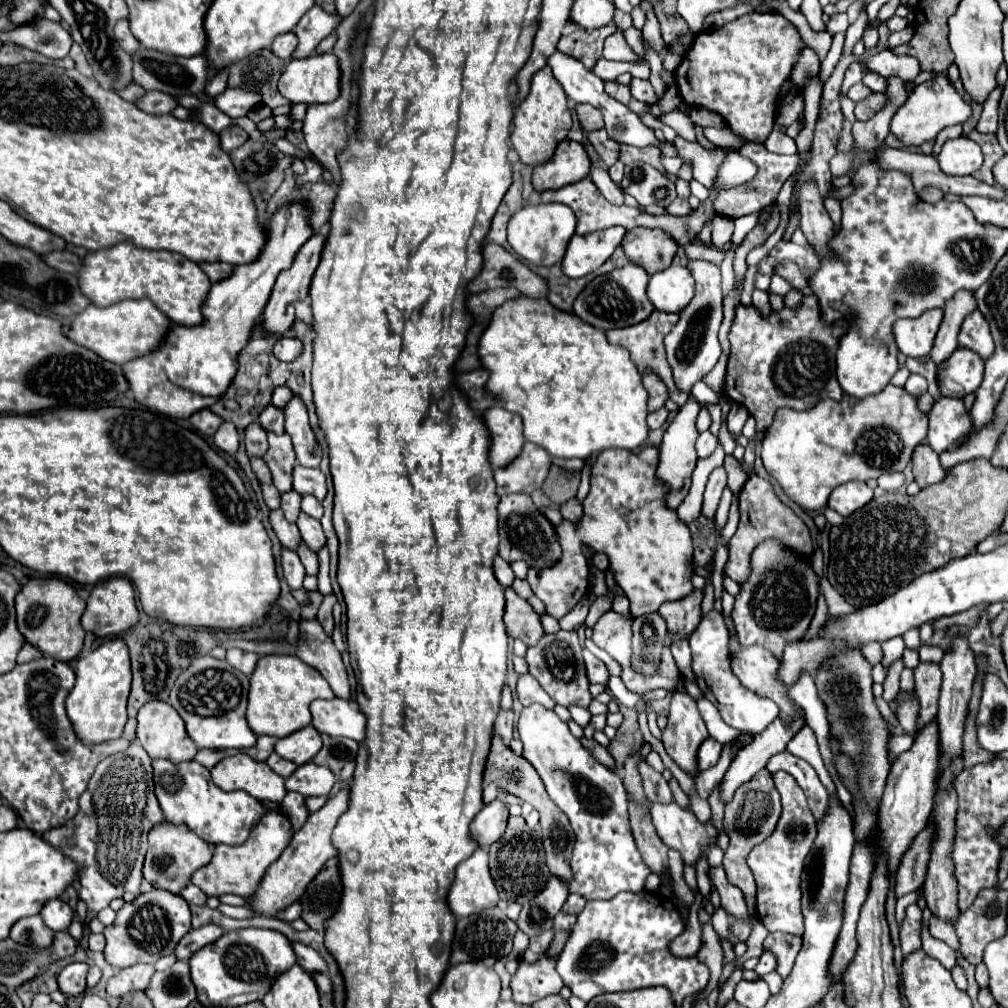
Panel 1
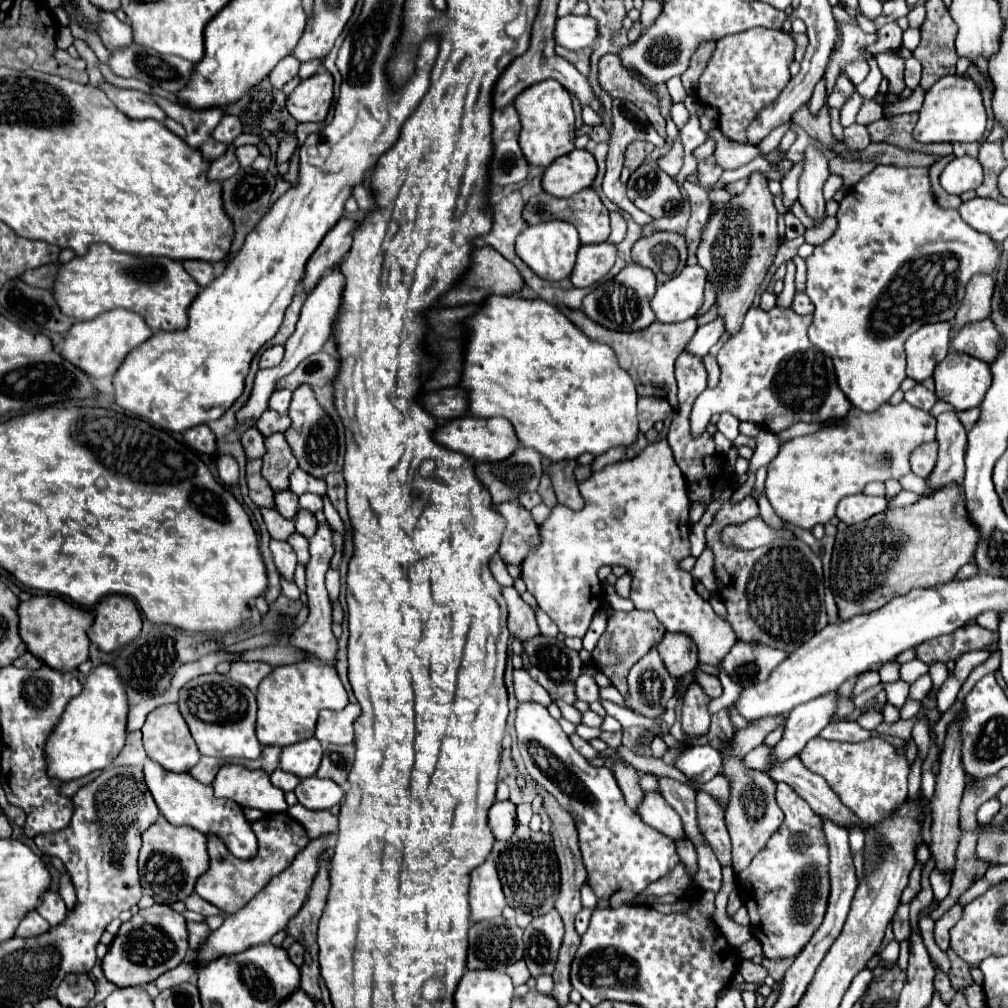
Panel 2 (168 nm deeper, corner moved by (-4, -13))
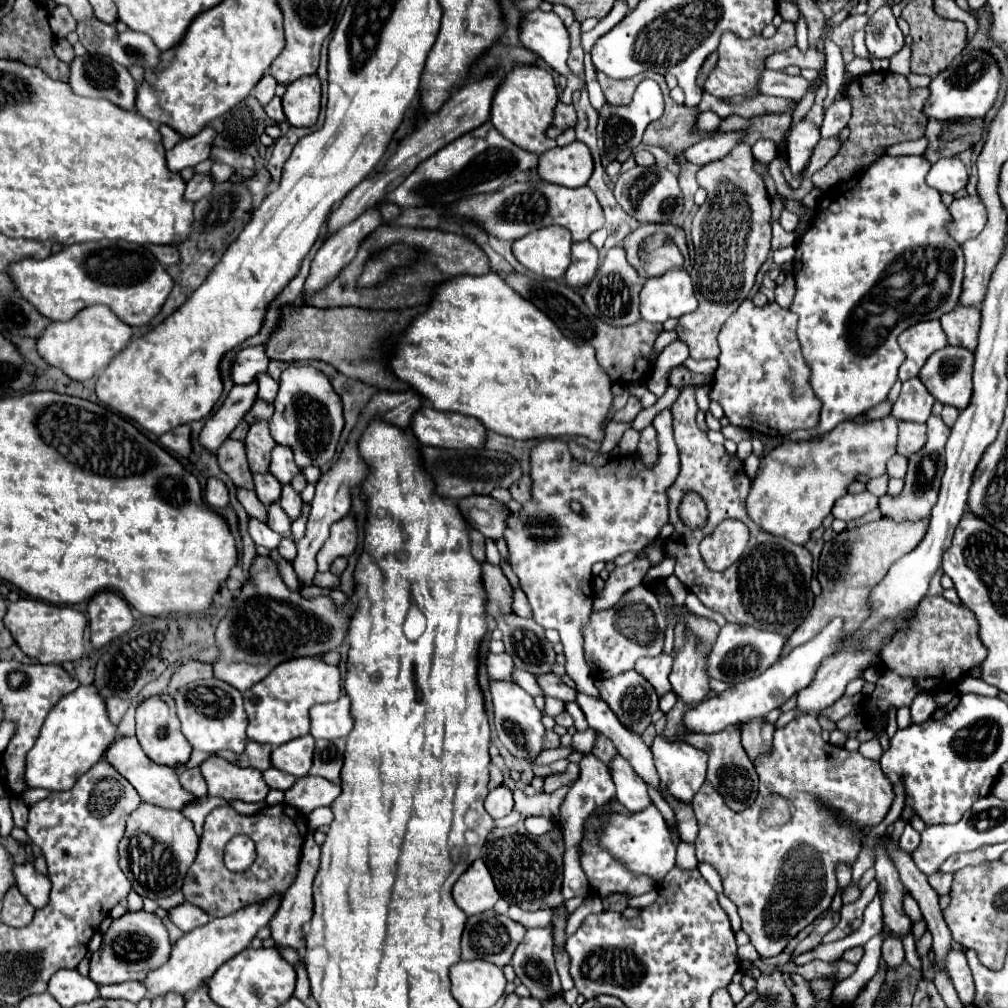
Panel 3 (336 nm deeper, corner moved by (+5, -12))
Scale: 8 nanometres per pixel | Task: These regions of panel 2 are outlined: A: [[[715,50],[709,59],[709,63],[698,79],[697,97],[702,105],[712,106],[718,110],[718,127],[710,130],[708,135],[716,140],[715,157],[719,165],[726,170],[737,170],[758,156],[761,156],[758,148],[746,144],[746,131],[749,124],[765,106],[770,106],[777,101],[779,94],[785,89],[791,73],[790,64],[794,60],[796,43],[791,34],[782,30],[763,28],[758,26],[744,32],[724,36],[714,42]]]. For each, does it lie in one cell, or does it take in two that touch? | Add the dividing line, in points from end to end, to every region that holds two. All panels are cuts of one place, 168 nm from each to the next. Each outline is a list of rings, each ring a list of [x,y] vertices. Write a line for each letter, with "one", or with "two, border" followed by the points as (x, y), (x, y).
A: two, border (718, 127), (729, 139), (745, 143)

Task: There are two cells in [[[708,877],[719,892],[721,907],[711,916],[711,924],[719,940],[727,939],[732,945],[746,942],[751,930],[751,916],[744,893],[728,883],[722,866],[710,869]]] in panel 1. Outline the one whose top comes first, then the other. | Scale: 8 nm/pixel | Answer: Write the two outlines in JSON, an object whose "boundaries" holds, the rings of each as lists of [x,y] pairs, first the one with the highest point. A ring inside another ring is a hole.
{"boundaries":[[[[722,866],[710,869],[708,877],[719,892],[720,904],[724,911],[728,912],[731,917],[742,922],[751,923],[752,919],[747,910],[744,893],[736,886],[728,883],[725,871]]],[[[716,909],[711,916],[711,924],[717,932],[719,940],[727,939],[732,945],[739,942],[746,942],[752,932],[751,923],[734,919],[724,909]]]]}

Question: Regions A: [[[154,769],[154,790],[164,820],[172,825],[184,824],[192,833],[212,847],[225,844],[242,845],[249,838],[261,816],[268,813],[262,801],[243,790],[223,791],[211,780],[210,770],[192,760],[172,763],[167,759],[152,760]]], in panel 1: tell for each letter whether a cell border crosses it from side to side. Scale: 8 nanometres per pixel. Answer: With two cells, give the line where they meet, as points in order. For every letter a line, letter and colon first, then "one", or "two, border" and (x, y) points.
A: one

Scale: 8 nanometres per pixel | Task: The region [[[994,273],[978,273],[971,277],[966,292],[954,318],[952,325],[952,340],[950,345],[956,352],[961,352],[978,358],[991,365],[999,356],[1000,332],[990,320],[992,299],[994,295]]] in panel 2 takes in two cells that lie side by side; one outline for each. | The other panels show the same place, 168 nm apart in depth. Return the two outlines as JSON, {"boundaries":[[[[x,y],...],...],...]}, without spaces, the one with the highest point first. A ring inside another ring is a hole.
{"boundaries":[[[[978,273],[971,277],[966,292],[954,318],[952,333],[968,322],[990,318],[994,295],[994,273]]],[[[990,318],[977,322],[968,322],[952,335],[950,345],[956,352],[961,352],[978,358],[991,365],[999,356],[1000,332]]]]}

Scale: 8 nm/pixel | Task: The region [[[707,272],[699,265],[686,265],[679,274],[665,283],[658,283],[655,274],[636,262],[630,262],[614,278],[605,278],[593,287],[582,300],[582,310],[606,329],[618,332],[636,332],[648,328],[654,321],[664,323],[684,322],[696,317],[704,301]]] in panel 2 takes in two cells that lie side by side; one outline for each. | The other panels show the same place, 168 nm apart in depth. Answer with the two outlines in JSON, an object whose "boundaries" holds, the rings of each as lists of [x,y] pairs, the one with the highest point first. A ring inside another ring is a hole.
{"boundaries":[[[[630,262],[618,271],[614,278],[605,278],[593,287],[582,300],[582,310],[586,317],[600,326],[605,326],[606,329],[618,330],[618,332],[643,330],[656,321],[650,301],[656,292],[657,285],[658,281],[653,271],[636,262]]],[[[686,265],[665,283],[658,283],[650,305],[656,321],[684,322],[696,317],[704,301],[707,272],[699,265]]]]}

